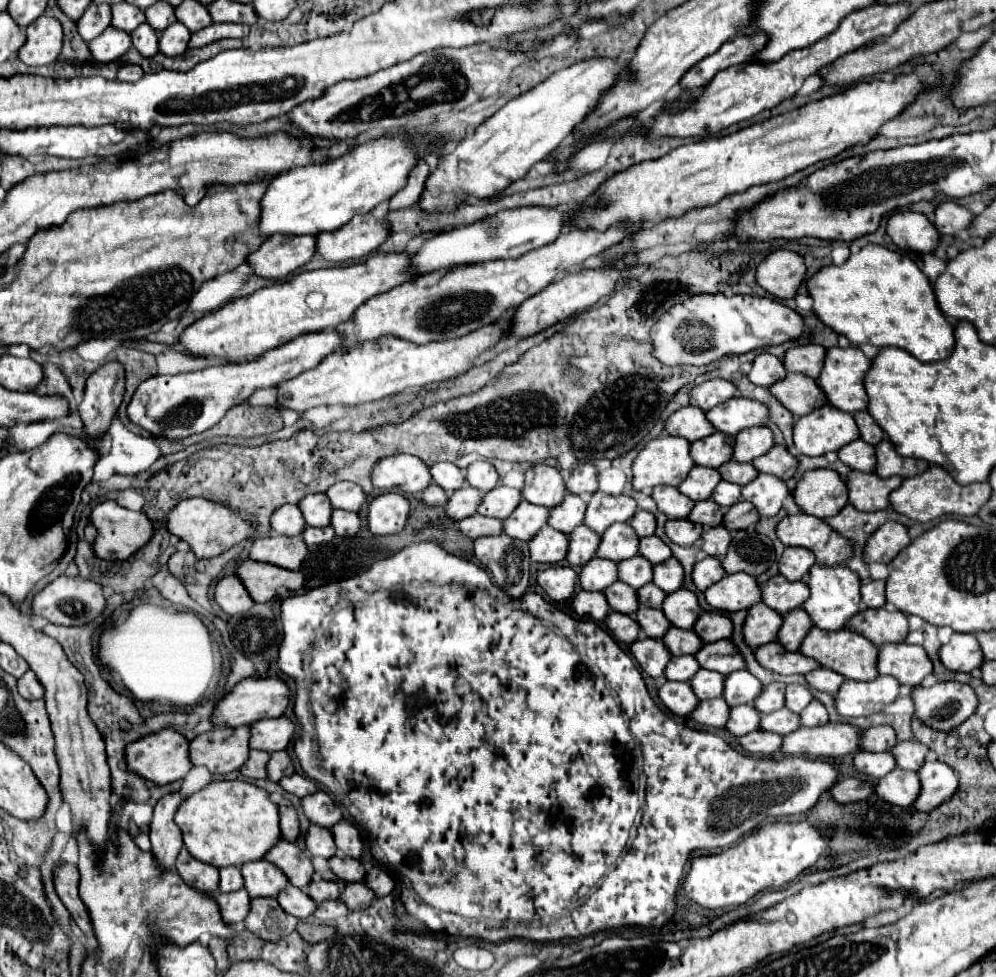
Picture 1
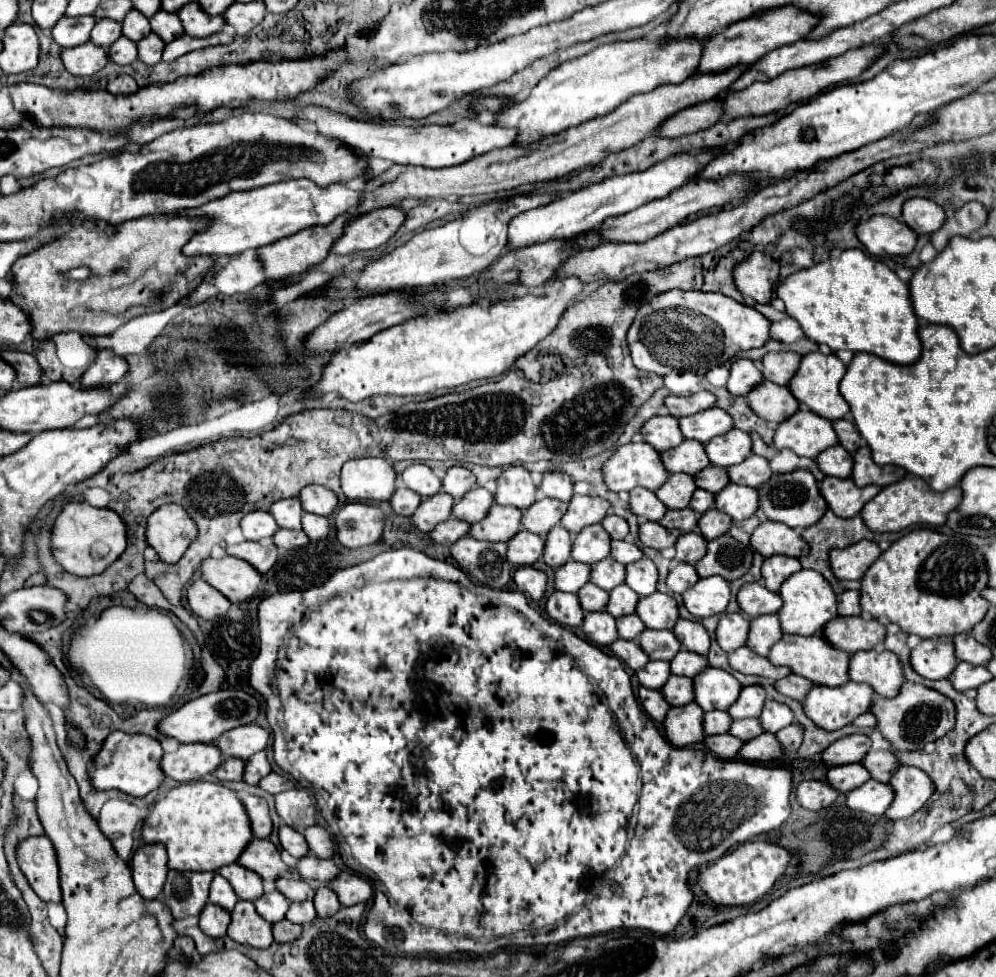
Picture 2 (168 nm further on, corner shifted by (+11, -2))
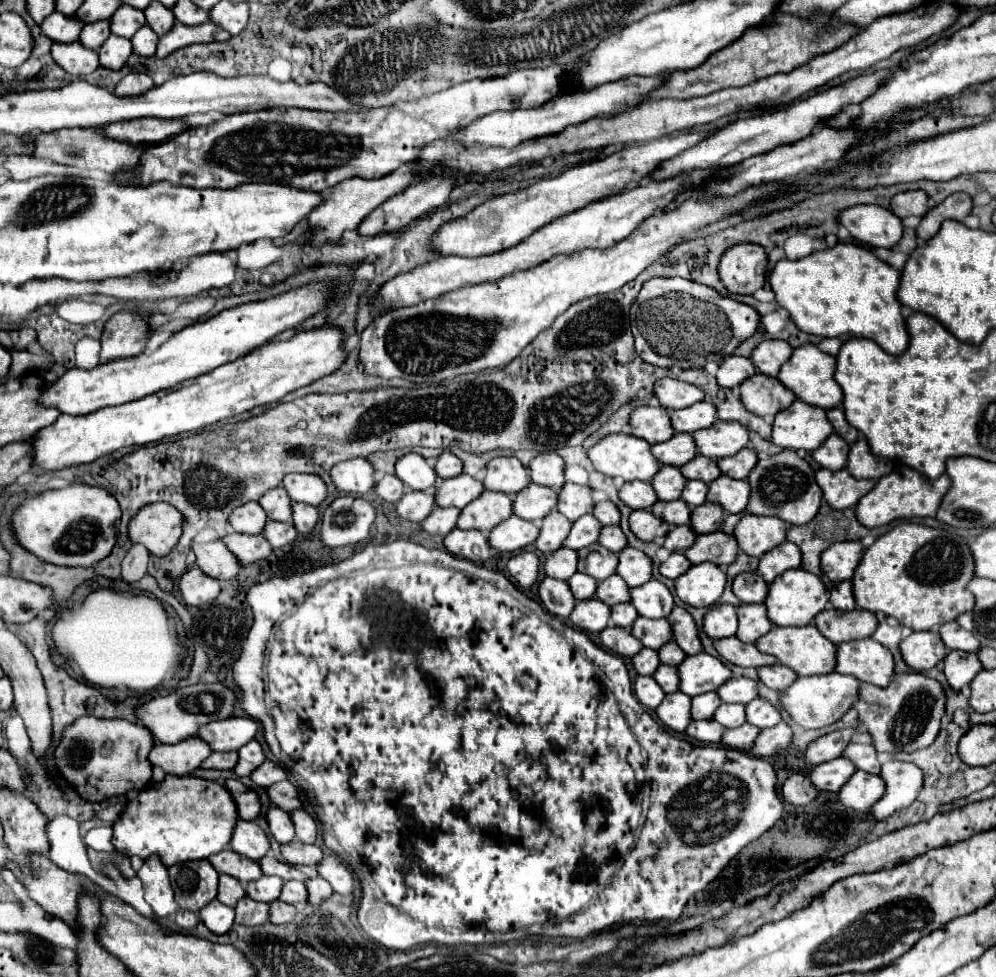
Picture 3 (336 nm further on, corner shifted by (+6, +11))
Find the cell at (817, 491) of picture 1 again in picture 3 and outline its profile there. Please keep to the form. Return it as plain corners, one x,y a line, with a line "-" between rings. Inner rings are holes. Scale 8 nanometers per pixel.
783,450
775,456
759,460
747,476
747,482
751,486
747,512
755,516
777,516
791,526
807,524
809,520
813,520
823,500
821,488
815,484
813,470
793,450

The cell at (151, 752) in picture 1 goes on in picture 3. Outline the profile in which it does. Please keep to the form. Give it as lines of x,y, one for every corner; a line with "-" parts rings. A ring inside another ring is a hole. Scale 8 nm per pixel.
83,716
71,728
63,728
63,736
53,750
57,772
77,790
87,802
103,802
129,792
139,792
151,782
151,764
147,760
153,748
153,736
147,728
133,724
129,720
101,720
93,716

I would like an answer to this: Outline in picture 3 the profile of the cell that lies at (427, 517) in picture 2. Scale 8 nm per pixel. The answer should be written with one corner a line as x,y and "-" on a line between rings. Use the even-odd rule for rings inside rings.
423,490
423,492
405,492
401,496
401,500
397,500
395,504
395,512
409,522
423,522
429,512
435,506
435,498
431,490

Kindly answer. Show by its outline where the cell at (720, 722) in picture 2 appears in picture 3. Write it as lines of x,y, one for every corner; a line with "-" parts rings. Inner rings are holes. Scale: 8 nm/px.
705,692
703,696
693,696
691,698
691,718
709,720
709,718
713,718
719,704
721,704
721,700
715,692

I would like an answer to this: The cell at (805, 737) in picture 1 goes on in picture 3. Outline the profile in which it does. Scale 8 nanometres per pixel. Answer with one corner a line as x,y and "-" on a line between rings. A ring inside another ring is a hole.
743,724
735,730
725,730
721,744
727,748
735,748
739,752
747,752
751,748
751,744
755,742
757,734
759,734
759,728
755,728
751,724

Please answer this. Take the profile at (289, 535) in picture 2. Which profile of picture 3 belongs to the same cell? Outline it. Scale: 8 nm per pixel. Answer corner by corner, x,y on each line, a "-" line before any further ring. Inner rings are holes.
267,522
263,528
263,536
269,540
271,548
281,548
297,538
297,530
293,524
283,524
283,522

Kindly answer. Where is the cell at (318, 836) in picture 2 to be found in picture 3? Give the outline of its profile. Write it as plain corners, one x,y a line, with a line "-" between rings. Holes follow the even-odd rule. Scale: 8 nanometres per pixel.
301,808
295,812
289,812
289,816
295,826
295,838
305,844
313,844
317,838
317,822

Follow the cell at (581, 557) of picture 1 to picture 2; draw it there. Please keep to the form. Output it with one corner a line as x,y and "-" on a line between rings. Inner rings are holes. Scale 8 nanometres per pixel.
554,527
546,535
546,551
544,551
546,565
558,569
562,563
570,559
570,549
572,549
570,533
566,533
566,529
562,527

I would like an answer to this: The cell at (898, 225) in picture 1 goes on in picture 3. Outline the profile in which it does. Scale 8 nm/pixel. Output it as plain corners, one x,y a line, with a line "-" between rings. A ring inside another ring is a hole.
873,204
845,208
837,214
837,222
849,230
857,244
867,248
893,248
903,234
901,220
893,212

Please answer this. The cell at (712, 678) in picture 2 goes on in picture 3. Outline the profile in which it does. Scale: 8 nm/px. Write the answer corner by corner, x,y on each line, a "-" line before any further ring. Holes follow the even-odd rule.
699,652
695,656
687,656
683,664
677,666
679,672
679,692
687,696
697,696
703,692
711,692
725,684
733,674
731,670
715,656

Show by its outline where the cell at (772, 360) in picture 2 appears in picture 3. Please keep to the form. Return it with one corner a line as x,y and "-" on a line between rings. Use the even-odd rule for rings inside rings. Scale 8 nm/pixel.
763,340
753,352
751,360
761,374
775,376
779,368
787,362
793,348
785,340

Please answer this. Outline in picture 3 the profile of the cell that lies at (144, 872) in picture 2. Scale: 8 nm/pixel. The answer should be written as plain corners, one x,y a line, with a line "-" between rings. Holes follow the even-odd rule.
159,856
147,858
137,876
143,880
145,902
153,908
153,914
157,918
167,918
179,910
179,904
175,904
167,868
161,864

